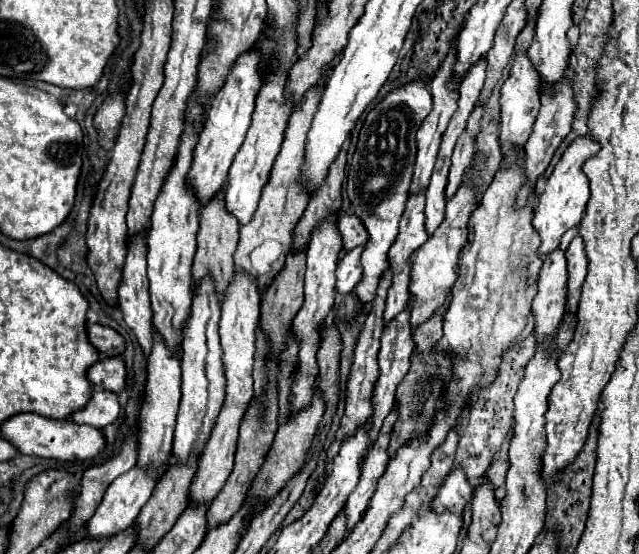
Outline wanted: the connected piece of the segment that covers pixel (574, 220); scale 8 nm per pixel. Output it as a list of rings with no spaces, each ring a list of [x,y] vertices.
[[[585,135],[585,137],[577,137],[575,141],[571,141],[571,145],[563,151],[559,163],[553,169],[553,175],[547,179],[547,187],[545,193],[539,197],[537,209],[535,209],[535,217],[533,217],[533,227],[537,229],[539,237],[541,237],[541,255],[553,251],[555,247],[559,247],[561,243],[561,235],[579,225],[583,215],[585,215],[585,207],[589,201],[589,179],[583,175],[583,163],[587,159],[591,159],[593,155],[597,155],[597,151],[601,149],[601,145],[597,145],[597,139],[593,135]]]

